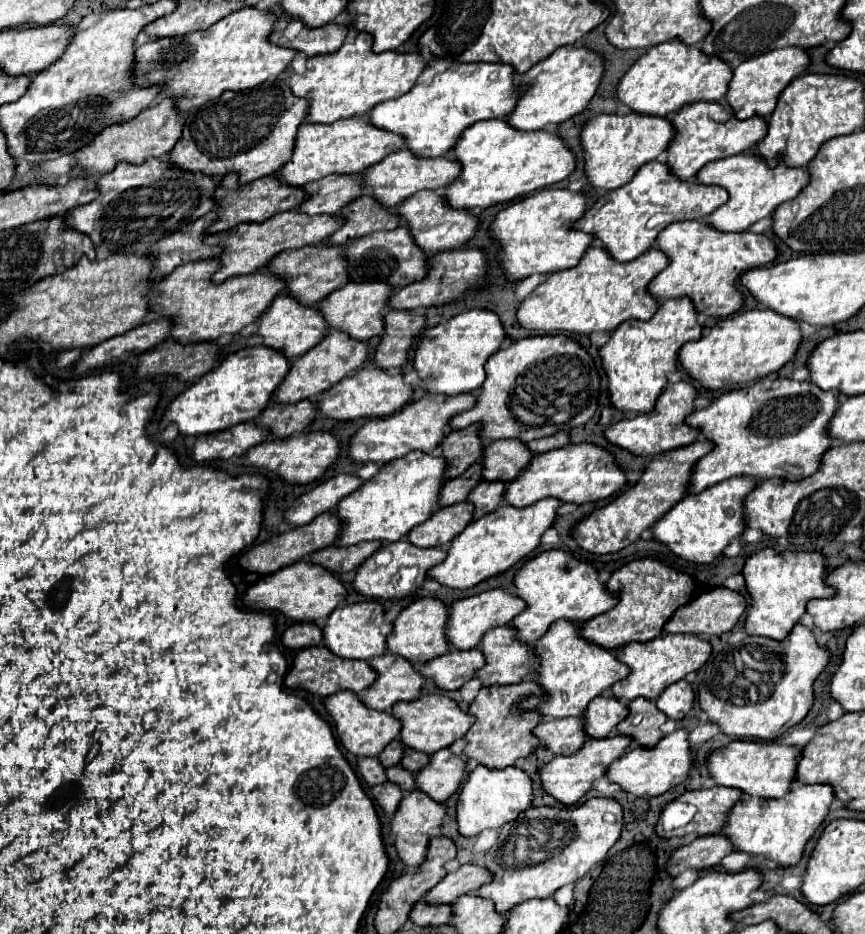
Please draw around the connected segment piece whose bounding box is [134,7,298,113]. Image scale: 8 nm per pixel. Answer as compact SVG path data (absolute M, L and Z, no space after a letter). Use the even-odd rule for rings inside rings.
M242 7L234 13L230 13L228 17L220 19L218 23L214 23L206 31L198 31L198 33L182 35L182 37L162 37L154 43L140 45L136 51L136 67L134 67L136 79L134 79L134 83L140 87L160 83L162 87L166 87L164 89L166 93L176 95L176 103L182 113L220 97L224 91L252 89L260 83L264 83L270 75L280 75L290 65L290 61L298 55L298 51L294 51L294 49L278 47L278 45L270 43L270 33L272 33L276 21L278 21L276 15L270 11L260 11L256 7Z

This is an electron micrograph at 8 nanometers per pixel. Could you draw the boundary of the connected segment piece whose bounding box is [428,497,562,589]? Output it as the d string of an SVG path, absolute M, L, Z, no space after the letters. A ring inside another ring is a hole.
M546 497L522 509L512 507L510 503L502 503L496 511L468 523L468 527L450 543L448 557L440 565L436 565L428 575L446 587L468 589L488 577L508 571L540 545L540 537L556 521L560 505L562 501L554 497Z

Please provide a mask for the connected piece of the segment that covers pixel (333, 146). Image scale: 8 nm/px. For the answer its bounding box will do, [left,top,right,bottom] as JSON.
[278,115,402,185]

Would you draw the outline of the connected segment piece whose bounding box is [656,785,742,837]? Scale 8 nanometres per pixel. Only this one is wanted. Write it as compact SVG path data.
M710 787L710 789L696 789L696 791L686 791L680 795L680 801L696 805L696 815L694 819L680 829L674 831L664 831L662 825L656 825L656 831L662 837L684 837L688 833L698 833L698 835L716 835L722 833L722 823L726 823L726 811L734 807L734 803L742 797L742 791L736 787Z

